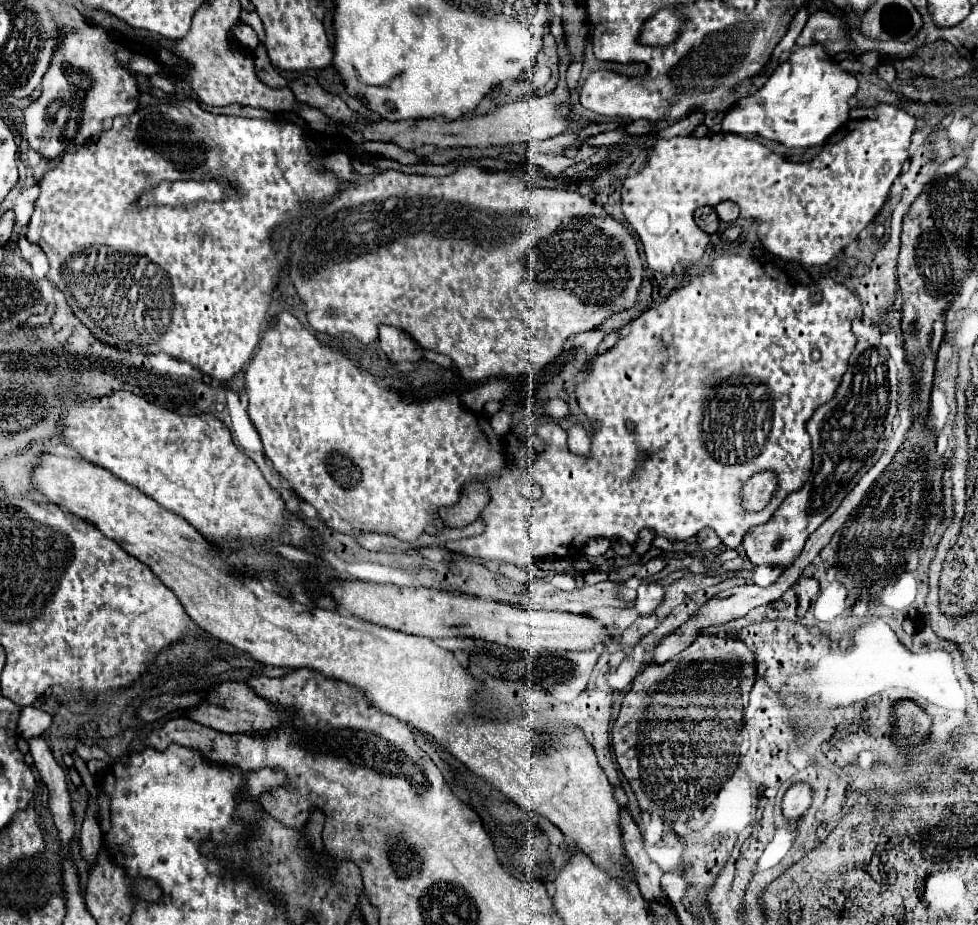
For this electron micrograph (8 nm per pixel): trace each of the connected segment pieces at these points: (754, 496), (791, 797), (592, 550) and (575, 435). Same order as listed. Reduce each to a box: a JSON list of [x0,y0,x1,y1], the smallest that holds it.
[[743,471,775,511],[783,783,813,819],[583,539,609,555],[569,425,591,455]]

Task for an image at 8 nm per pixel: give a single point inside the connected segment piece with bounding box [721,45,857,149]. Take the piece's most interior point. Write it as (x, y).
(805, 100)

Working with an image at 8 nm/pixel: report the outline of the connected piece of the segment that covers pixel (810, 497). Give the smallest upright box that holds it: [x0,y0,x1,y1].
[743,317,899,567]

